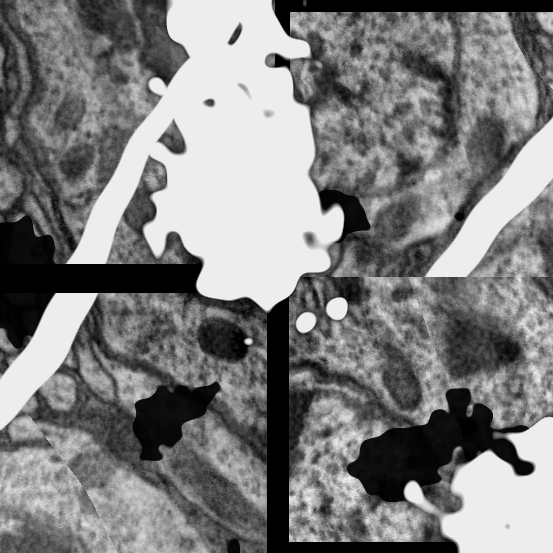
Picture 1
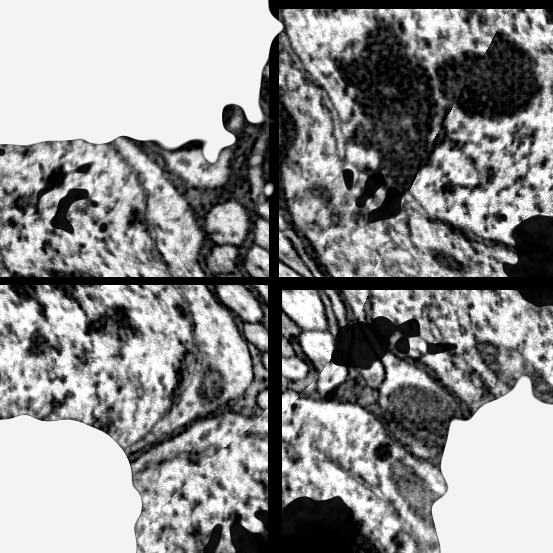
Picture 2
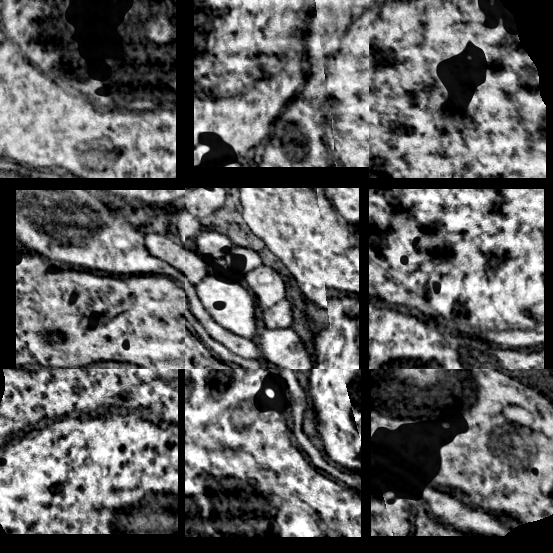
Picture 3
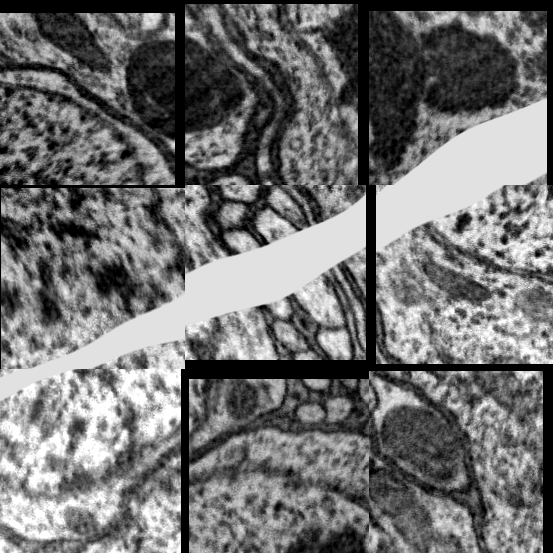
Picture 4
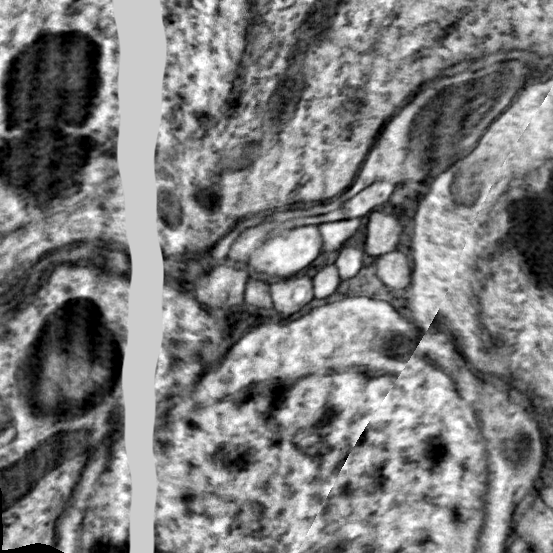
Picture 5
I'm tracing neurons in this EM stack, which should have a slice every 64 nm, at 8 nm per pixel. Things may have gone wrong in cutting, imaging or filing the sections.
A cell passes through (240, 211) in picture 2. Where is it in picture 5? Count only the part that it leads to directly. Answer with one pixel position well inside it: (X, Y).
(224, 287)

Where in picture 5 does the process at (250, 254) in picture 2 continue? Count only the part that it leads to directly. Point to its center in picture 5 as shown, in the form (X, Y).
(289, 252)

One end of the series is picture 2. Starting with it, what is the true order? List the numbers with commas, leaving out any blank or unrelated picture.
2, 4, 5, 3, 1

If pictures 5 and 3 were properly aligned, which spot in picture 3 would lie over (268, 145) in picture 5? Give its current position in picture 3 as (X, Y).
(169, 368)

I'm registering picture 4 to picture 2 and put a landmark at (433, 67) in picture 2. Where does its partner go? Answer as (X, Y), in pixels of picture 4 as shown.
(424, 40)

